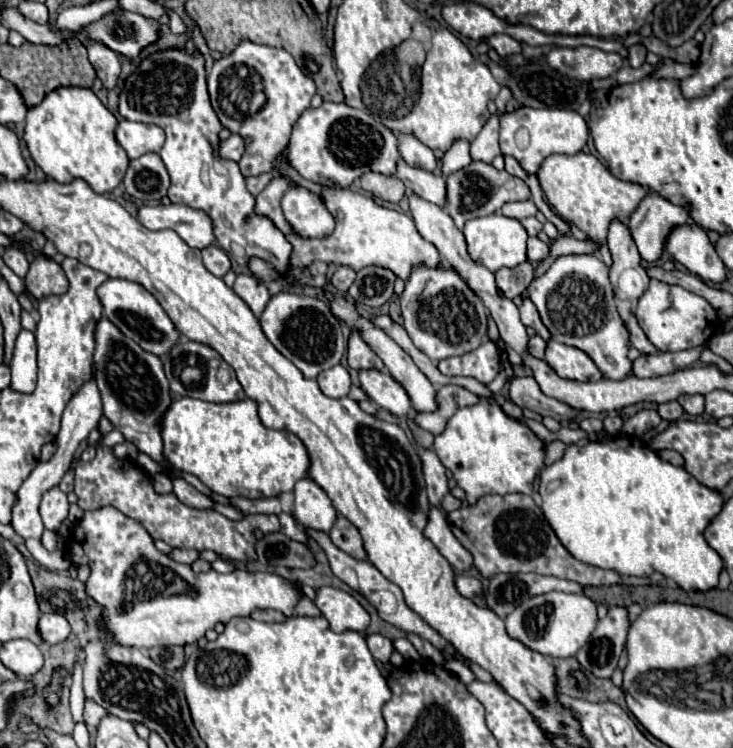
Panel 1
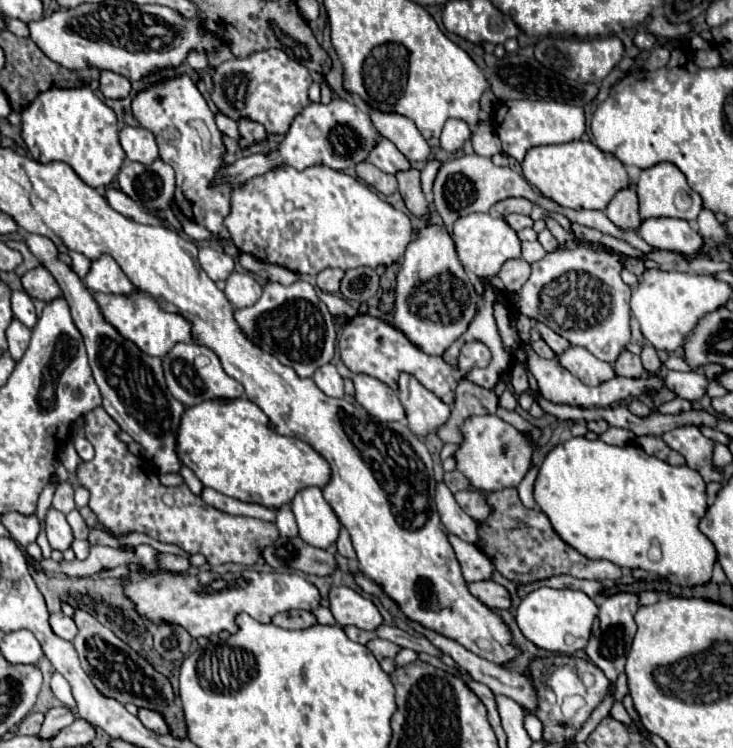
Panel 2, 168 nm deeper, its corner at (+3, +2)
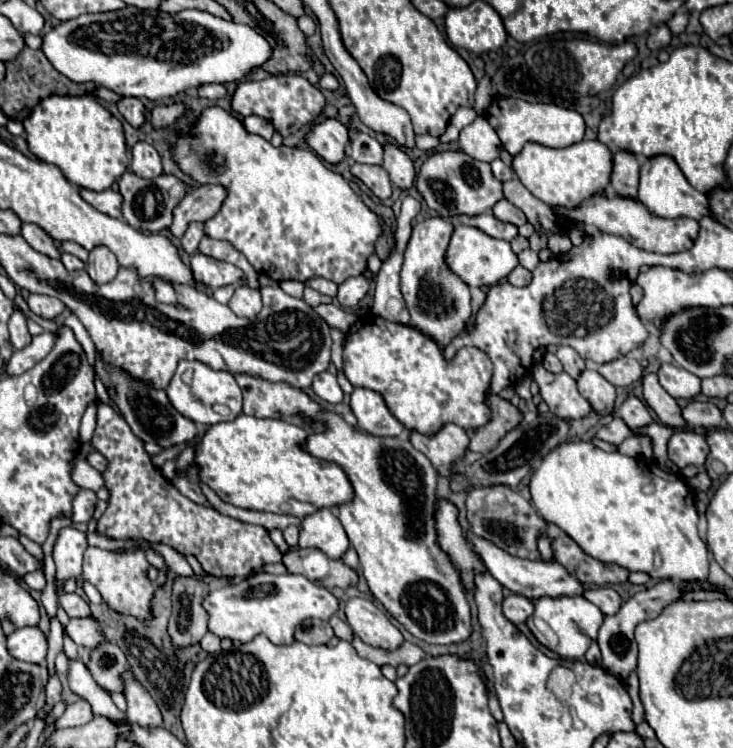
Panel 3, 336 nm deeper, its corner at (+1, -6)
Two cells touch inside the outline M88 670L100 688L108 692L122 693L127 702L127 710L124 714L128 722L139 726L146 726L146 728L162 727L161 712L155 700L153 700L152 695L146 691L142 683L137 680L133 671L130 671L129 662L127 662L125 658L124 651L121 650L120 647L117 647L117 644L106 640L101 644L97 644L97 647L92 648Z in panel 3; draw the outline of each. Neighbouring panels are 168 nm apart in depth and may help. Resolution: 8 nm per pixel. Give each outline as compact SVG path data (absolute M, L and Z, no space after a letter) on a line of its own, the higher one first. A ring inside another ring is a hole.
M106 640L90 652L88 670L100 688L108 692L122 693L124 684L120 679L124 671L130 670L124 651L117 644Z
M124 671L120 676L124 684L122 695L127 702L125 717L128 722L146 728L162 727L162 716L152 695L137 680L133 671Z

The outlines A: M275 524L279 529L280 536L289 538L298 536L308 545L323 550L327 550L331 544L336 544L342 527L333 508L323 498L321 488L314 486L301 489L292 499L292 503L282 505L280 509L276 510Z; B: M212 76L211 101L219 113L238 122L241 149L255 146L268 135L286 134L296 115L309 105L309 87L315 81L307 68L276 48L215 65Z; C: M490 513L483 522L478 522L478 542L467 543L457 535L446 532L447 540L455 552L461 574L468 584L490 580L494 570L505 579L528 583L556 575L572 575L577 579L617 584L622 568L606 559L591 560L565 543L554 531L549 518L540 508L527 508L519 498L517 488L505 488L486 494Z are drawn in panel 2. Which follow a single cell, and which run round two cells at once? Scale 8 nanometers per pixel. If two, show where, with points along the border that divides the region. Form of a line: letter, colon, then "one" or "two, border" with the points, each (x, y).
A: two, border (289, 505), (295, 519), (298, 535)
B: two, border (237, 121), (241, 118), (255, 120), (263, 127), (267, 135)
C: two, border (476, 544), (493, 565), (494, 569)

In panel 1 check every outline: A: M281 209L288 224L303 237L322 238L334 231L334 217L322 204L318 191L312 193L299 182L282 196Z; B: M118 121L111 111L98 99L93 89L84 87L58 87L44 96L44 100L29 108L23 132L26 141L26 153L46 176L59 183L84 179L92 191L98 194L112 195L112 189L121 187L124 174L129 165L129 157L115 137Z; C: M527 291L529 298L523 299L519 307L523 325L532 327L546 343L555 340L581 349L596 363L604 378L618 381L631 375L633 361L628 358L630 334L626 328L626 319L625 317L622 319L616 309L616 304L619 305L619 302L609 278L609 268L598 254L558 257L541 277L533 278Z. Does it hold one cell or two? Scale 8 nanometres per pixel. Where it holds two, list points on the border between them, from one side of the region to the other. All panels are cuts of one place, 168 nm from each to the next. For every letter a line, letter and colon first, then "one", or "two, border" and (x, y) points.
A: one
B: one
C: two, border (529, 297), (541, 322), (553, 339)

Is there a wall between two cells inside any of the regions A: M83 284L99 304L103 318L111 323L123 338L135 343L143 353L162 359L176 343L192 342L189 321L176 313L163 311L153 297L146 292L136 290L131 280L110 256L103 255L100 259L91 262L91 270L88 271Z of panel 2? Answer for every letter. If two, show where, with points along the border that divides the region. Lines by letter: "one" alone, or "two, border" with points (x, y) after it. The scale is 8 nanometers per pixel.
A: two, border (135, 291), (130, 294), (106, 294), (96, 291), (93, 294)

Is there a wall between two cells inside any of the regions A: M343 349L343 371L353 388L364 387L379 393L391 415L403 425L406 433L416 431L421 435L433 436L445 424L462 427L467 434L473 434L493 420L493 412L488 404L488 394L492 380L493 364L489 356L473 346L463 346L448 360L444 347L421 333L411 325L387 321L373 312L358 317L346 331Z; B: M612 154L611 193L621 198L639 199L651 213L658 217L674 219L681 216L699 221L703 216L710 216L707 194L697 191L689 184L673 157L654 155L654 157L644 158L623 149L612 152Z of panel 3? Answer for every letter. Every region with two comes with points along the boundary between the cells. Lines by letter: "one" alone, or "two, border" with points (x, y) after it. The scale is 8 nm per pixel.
A: one
B: two, border (641, 157), (639, 177), (636, 197)

